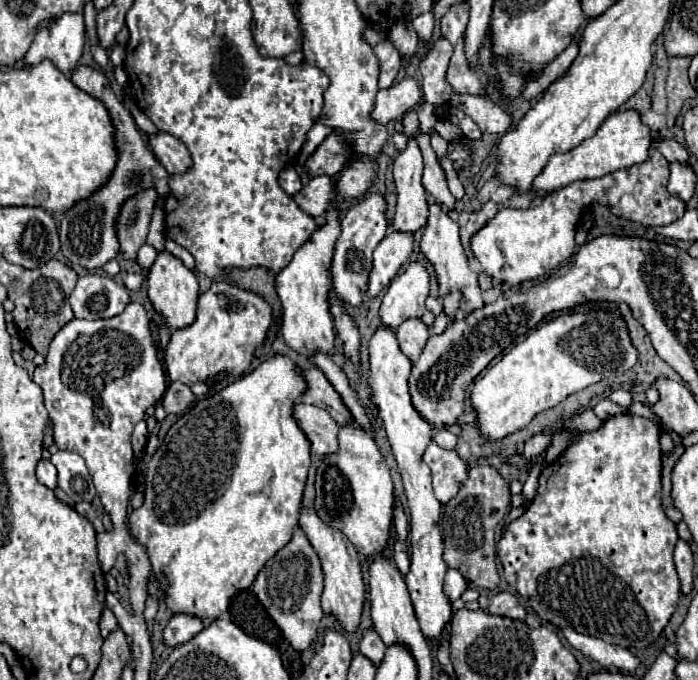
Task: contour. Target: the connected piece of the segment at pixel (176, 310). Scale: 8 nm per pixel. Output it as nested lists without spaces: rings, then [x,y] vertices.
[[[161,252],[155,258],[155,264],[149,268],[147,274],[147,294],[153,304],[153,308],[161,314],[163,324],[169,332],[187,328],[195,322],[195,308],[197,308],[197,296],[199,296],[199,284],[191,270],[183,266],[183,262],[169,252]]]

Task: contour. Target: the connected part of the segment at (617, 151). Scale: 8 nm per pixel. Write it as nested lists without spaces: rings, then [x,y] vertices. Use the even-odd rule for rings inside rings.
[[[635,110],[615,112],[605,118],[605,122],[599,126],[599,130],[591,138],[583,140],[579,146],[575,146],[573,150],[569,150],[565,154],[553,154],[549,158],[547,166],[543,168],[543,172],[533,180],[531,188],[535,190],[535,196],[545,198],[547,194],[551,194],[559,188],[569,186],[571,182],[593,180],[593,178],[601,178],[605,174],[621,170],[621,168],[631,168],[631,166],[647,160],[651,142],[653,142],[653,134],[647,126],[641,124],[641,118]]]

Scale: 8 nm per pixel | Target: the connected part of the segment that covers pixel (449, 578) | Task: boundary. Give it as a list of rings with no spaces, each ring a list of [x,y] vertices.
[[[449,568],[447,570],[447,576],[445,576],[445,586],[443,586],[445,594],[449,596],[451,602],[455,602],[465,590],[467,590],[467,580],[461,576],[459,570],[453,570]]]

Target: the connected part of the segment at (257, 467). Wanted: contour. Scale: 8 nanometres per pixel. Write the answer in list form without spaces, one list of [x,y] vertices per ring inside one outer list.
[[[285,356],[269,358],[257,370],[253,370],[251,374],[247,374],[247,376],[239,378],[237,382],[229,384],[221,392],[199,400],[187,414],[183,414],[171,426],[165,440],[161,442],[161,446],[153,454],[153,458],[149,462],[147,476],[145,476],[145,502],[143,502],[141,508],[131,512],[129,532],[133,534],[133,538],[141,546],[145,546],[149,562],[151,562],[151,570],[153,570],[153,580],[163,582],[165,604],[173,614],[177,614],[177,612],[179,614],[189,614],[189,616],[197,616],[205,622],[207,620],[217,620],[219,614],[227,612],[227,608],[231,604],[231,598],[241,590],[251,588],[257,574],[267,564],[267,560],[271,560],[291,540],[293,528],[297,526],[297,520],[299,520],[301,496],[303,496],[303,488],[305,488],[305,480],[307,480],[307,470],[309,470],[309,464],[311,464],[309,440],[305,438],[305,434],[301,432],[301,428],[297,426],[297,422],[293,418],[293,404],[301,396],[301,390],[305,390],[305,382],[301,382],[301,378],[297,378],[295,364]]]

